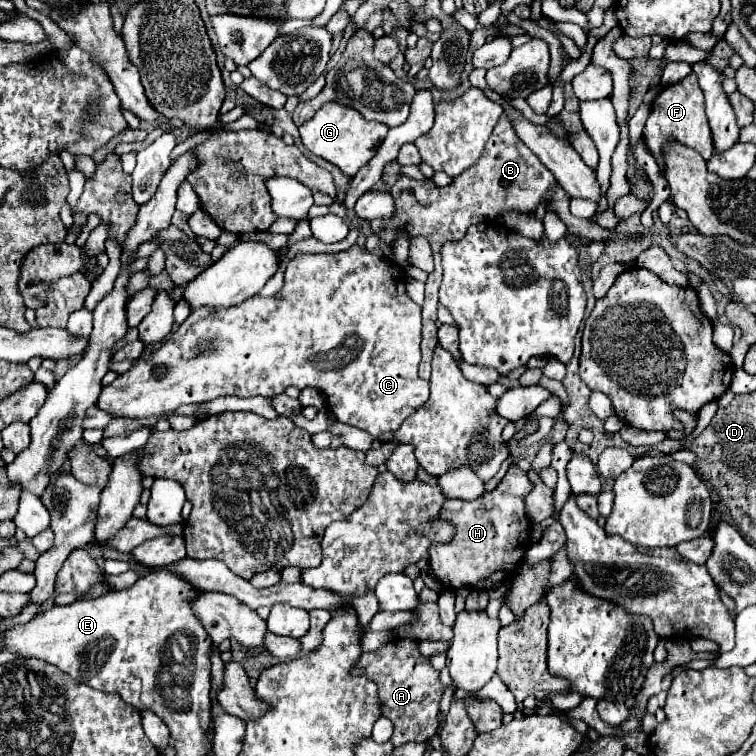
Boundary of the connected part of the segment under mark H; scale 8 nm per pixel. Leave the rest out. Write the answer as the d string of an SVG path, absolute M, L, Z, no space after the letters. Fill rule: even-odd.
M515 464L507 470L499 486L477 500L445 500L441 520L453 524L455 534L447 544L429 546L429 566L433 560L435 578L447 588L469 586L475 590L489 590L495 584L507 582L525 558L529 546L531 522L525 512L525 498L533 490L533 482Z

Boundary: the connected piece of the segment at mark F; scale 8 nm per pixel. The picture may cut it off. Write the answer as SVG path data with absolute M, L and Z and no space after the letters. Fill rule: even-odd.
M687 74L683 80L679 80L673 86L667 86L659 92L659 96L653 100L651 104L651 114L647 118L643 130L643 138L645 144L649 146L649 150L655 154L655 159L661 173L665 170L665 162L663 162L663 142L667 138L675 138L677 142L681 142L683 146L689 146L693 150L697 150L705 160L709 160L709 156L713 154L713 146L711 146L711 132L709 132L709 124L705 120L705 104L703 104L703 92L697 84L697 76Z

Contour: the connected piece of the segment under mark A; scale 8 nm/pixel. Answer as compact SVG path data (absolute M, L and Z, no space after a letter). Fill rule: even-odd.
M407 638L391 640L379 650L363 654L355 668L355 674L359 674L361 668L365 670L365 676L369 676L369 680L377 684L383 716L393 722L391 744L401 746L411 740L413 742L429 740L439 724L437 714L439 700L443 696L443 686L439 684L439 672L431 666L431 662L425 656L421 656L419 644Z

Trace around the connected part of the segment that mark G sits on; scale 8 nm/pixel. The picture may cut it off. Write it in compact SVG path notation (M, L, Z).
M329 102L305 126L299 126L301 142L305 144L305 148L325 158L327 162L335 164L347 176L355 176L357 170L375 156L377 144L381 144L381 140L387 136L387 130L389 130L389 126L381 122L369 122L365 118L363 118L363 128L357 128L355 114L357 112L353 108L345 108L341 104Z

